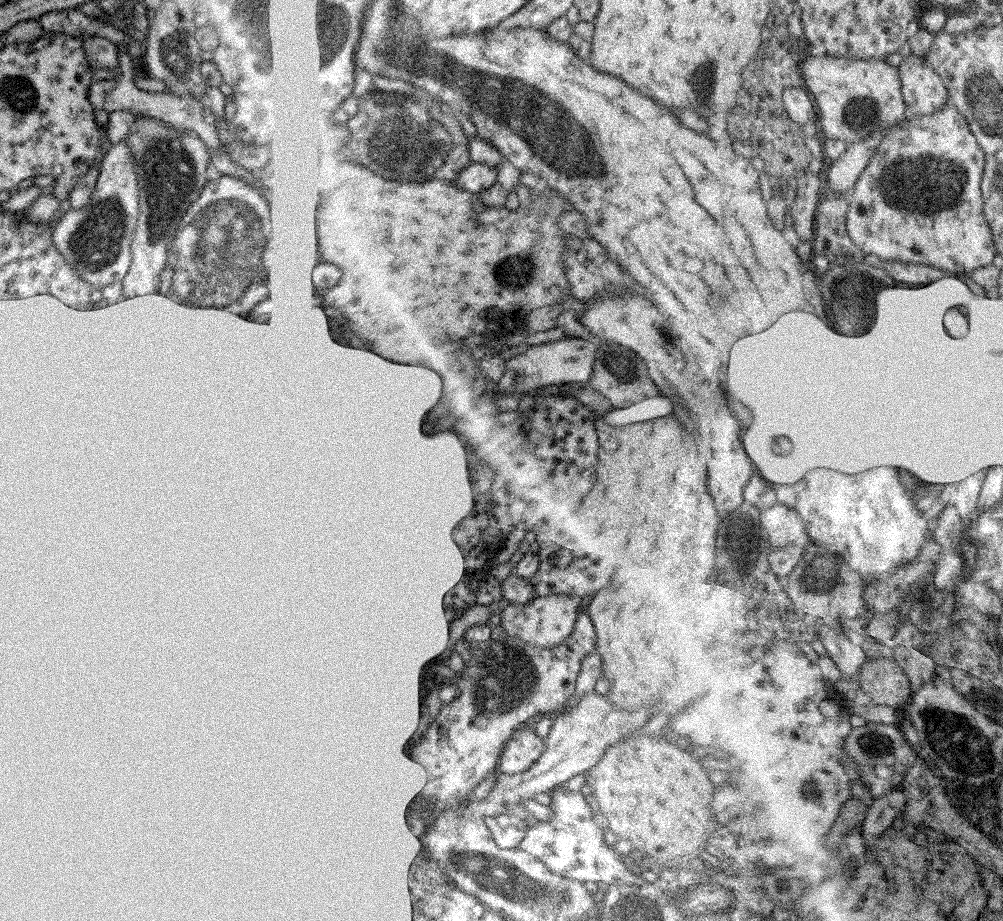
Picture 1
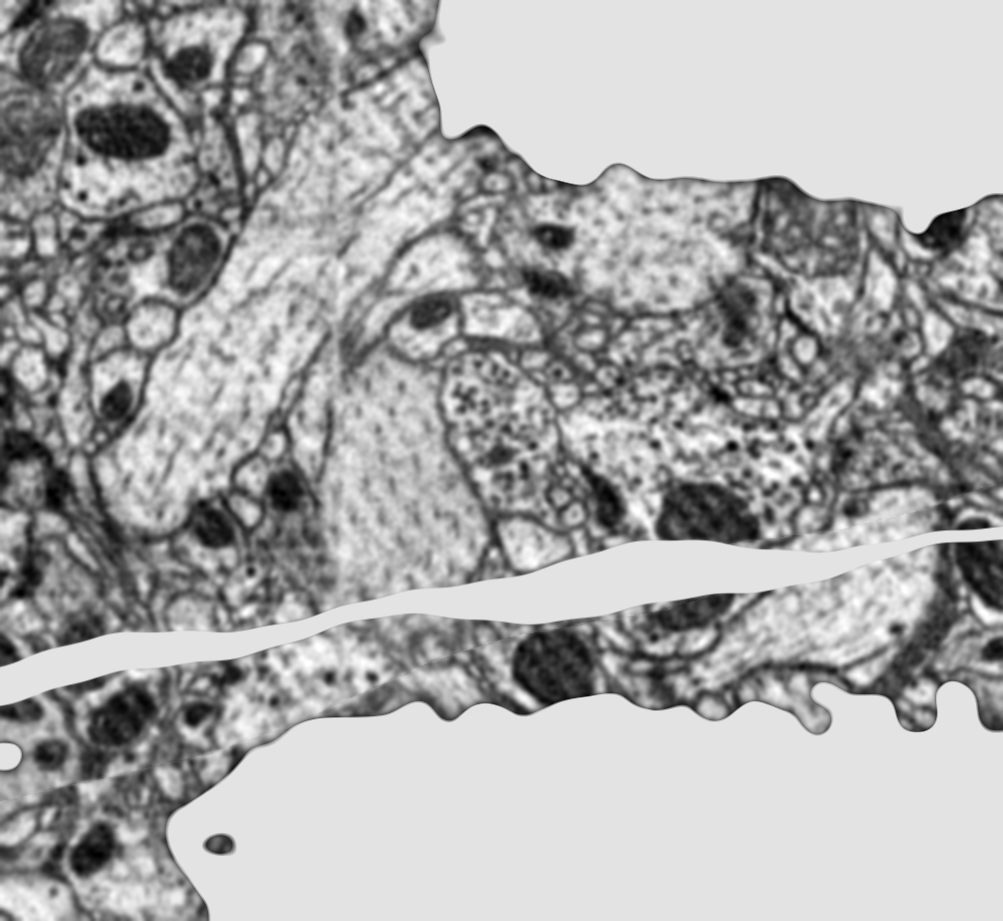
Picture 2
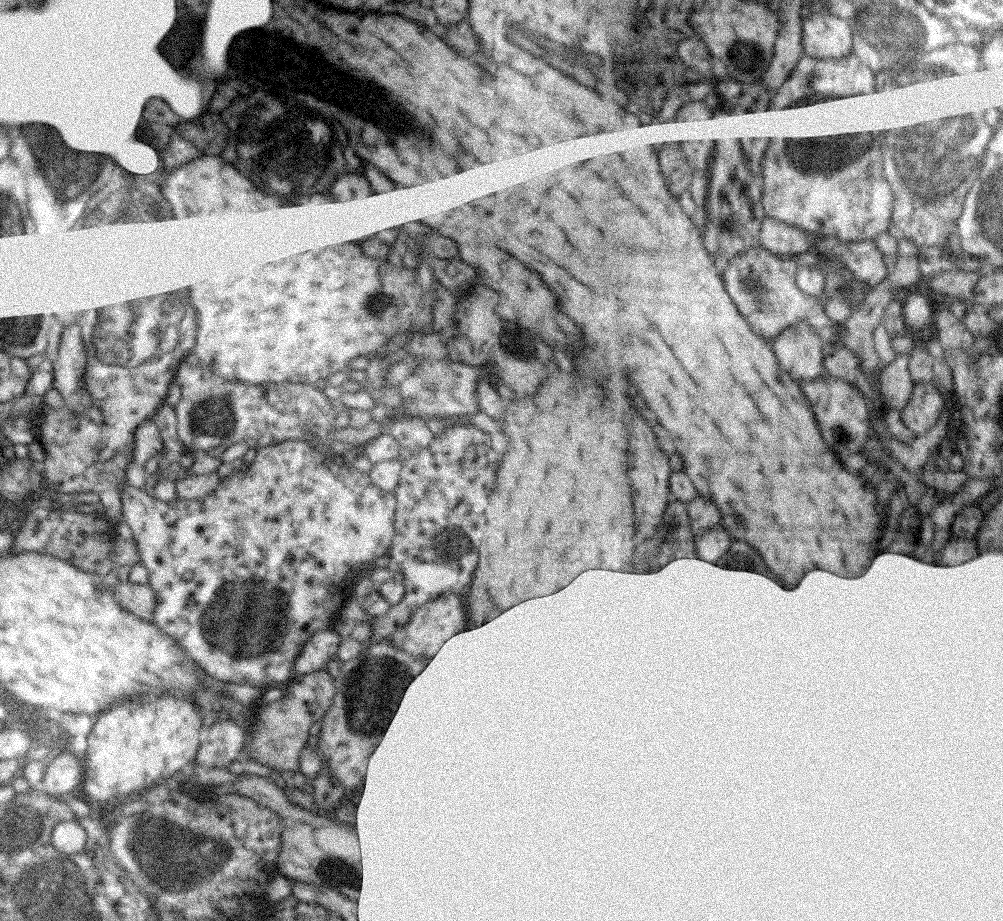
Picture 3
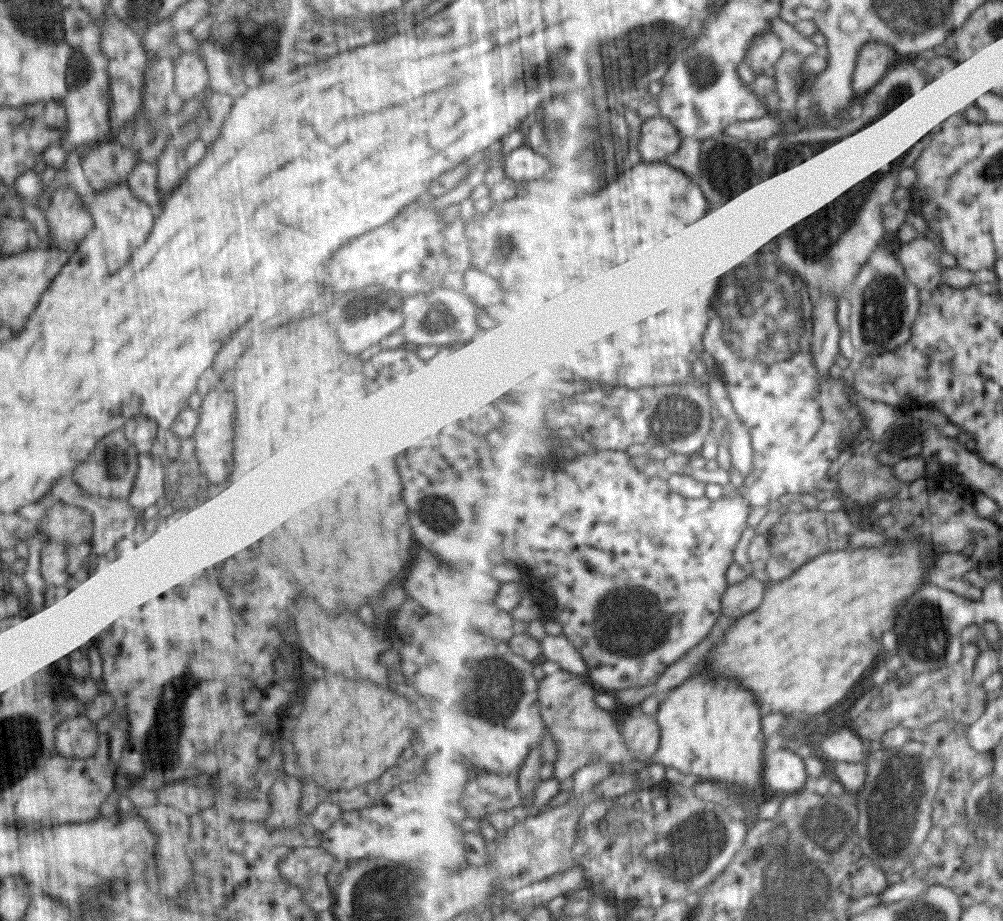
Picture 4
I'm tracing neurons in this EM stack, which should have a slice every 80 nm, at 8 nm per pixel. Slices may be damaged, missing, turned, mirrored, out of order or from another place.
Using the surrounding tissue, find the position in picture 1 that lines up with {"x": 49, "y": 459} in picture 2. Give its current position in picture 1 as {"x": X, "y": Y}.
{"x": 986, "y": 523}

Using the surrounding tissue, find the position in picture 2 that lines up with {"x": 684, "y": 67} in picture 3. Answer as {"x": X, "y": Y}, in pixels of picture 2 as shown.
{"x": 259, "y": 67}

